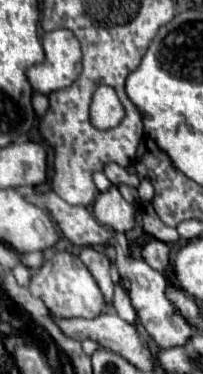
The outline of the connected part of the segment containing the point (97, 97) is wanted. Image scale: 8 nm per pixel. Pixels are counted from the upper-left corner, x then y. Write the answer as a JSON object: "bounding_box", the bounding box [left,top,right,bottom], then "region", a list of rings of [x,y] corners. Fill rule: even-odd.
{"bounding_box":[90,85,125,130],"region":[[[100,85],[92,97],[90,121],[96,129],[106,130],[118,126],[125,115],[124,107],[116,91],[108,85]]]}

